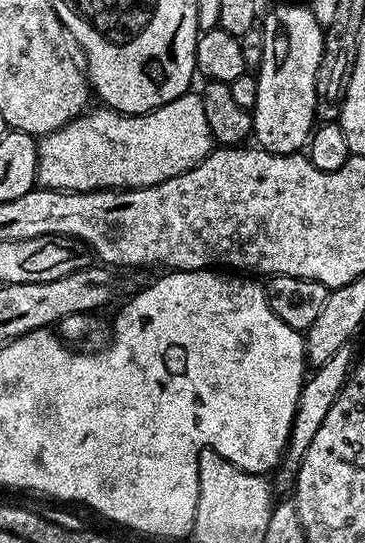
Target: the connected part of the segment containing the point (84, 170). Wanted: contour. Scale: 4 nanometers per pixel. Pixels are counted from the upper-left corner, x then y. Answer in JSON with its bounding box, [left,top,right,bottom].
[38,93,213,191]

